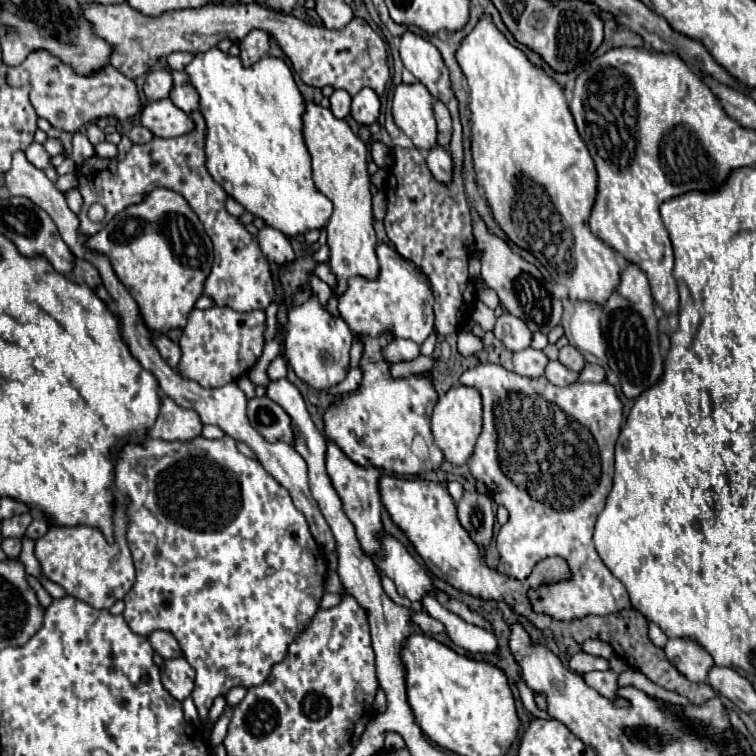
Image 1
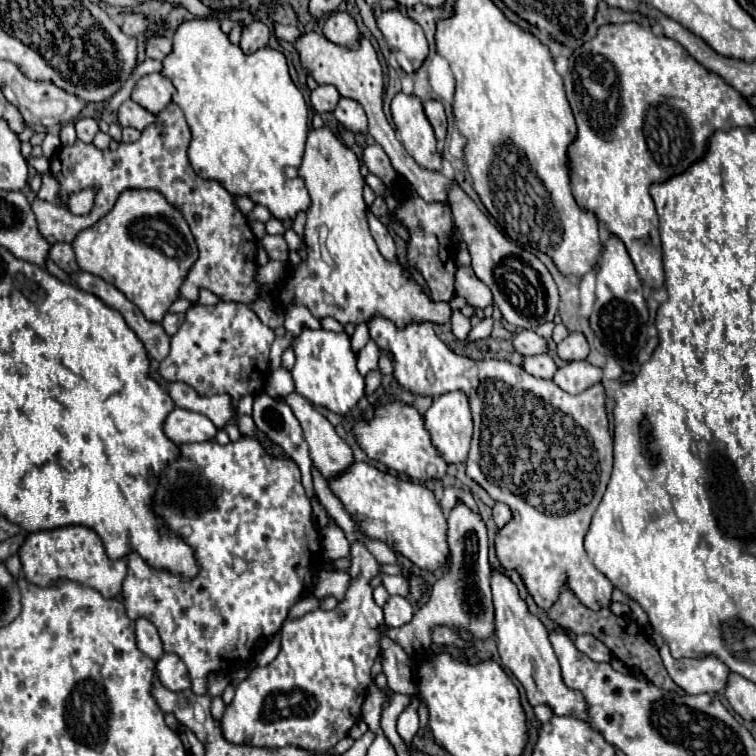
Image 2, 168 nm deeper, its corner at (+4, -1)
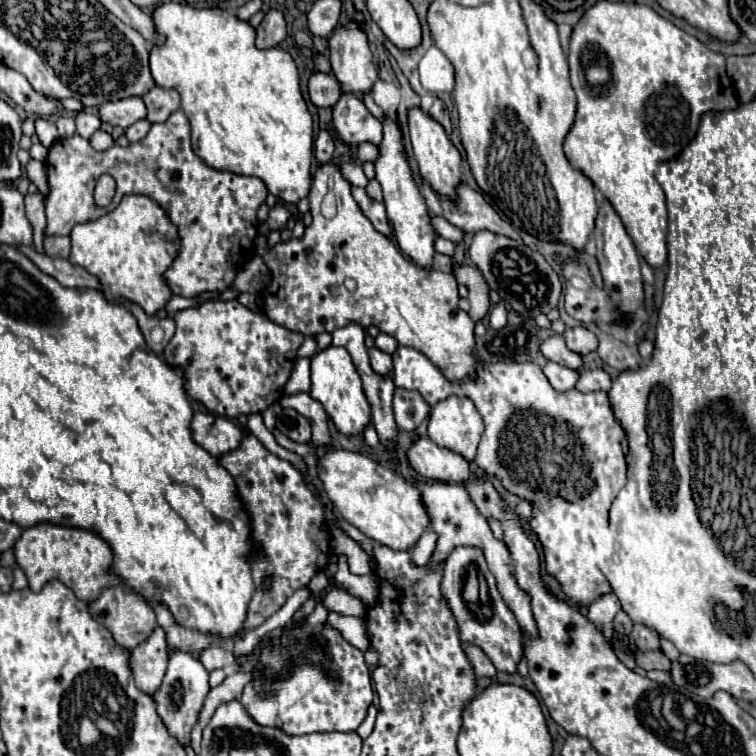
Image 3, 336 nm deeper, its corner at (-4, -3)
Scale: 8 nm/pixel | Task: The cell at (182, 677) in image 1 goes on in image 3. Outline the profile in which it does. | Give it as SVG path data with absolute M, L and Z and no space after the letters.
M171 652L167 674L157 694L151 694L151 698L157 704L157 714L165 722L165 728L169 730L169 734L173 734L173 738L177 738L177 742L183 748L191 744L191 730L197 724L207 692L209 692L209 672L203 668L203 664L187 652Z

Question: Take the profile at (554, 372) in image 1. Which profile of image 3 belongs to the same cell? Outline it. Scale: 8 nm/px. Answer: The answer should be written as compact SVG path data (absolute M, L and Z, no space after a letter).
M593 368L593 370L583 370L581 378L575 386L579 392L595 392L595 390L609 390L611 388L611 378L605 370Z

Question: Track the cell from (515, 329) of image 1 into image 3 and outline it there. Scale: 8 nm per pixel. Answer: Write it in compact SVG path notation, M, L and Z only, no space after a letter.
M551 336L545 342L541 342L541 352L543 352L543 356L547 360L557 362L561 366L567 366L571 370L581 370L583 368L583 356L573 352L573 350L569 350L565 346L563 336Z

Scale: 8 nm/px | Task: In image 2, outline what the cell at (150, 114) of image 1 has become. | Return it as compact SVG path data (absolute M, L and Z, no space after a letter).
M125 100L119 108L117 120L119 120L121 126L133 126L137 130L145 130L147 126L157 122L157 116L151 114L149 110L145 110L145 108L141 108L137 102Z

